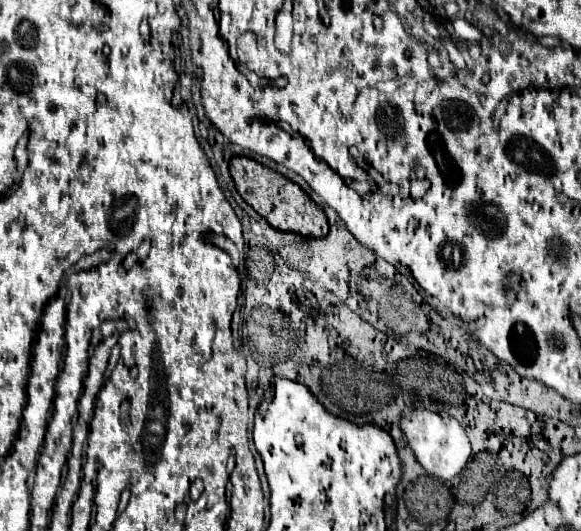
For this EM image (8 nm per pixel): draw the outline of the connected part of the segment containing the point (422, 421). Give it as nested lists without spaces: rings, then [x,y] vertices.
[[[412,408],[410,412],[406,412],[400,418],[400,430],[418,464],[424,466],[424,470],[430,476],[436,476],[440,480],[452,480],[456,474],[460,474],[460,470],[466,466],[472,454],[470,440],[464,428],[460,426],[460,422],[448,416],[448,424],[446,424],[438,412],[432,412],[428,408]]]

